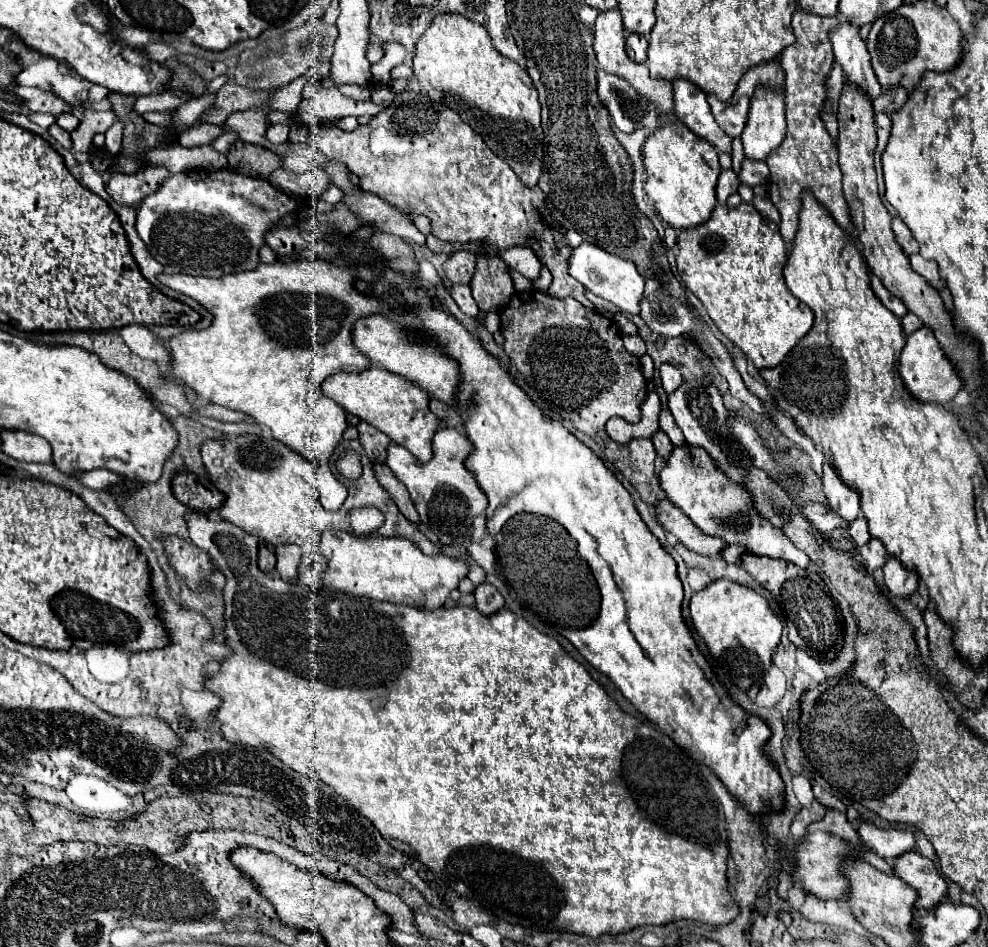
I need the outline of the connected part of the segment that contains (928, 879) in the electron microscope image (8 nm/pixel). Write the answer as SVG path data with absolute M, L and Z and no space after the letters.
M912 850L904 856L898 856L894 874L920 894L916 902L916 912L930 912L948 896L946 880L938 874L934 862L920 852Z

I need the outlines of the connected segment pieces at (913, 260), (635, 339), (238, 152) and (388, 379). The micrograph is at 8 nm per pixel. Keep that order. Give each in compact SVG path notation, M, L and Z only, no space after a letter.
M912 254L910 256L910 264L916 272L924 274L924 278L936 288L936 290L942 290L944 288L944 280L942 276L938 274L938 264L932 262L932 260L924 260L920 254Z
M626 334L626 338L624 338L624 346L626 346L628 352L636 354L638 358L646 354L646 344L644 344L644 340L642 340L640 336L636 336L636 334L632 334L632 336Z
M242 140L234 142L232 150L228 152L228 160L232 170L244 172L248 176L260 176L260 178L266 178L272 170L282 166L280 156L274 154L272 150Z
M368 368L362 372L334 374L322 388L324 394L336 400L346 412L388 434L392 442L408 448L420 462L428 462L432 458L432 438L440 426L440 418L430 410L428 392L424 392L420 386L384 368Z

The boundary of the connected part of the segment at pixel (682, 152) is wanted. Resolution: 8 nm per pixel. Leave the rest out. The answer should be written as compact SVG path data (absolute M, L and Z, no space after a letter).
M666 122L650 134L642 146L648 182L644 186L660 218L676 230L704 224L716 204L716 180L720 174L716 148L690 132L680 122Z

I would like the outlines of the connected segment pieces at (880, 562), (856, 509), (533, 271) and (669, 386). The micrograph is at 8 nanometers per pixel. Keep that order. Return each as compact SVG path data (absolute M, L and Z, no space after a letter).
M870 538L870 540L860 548L860 556L862 556L862 562L864 562L864 566L868 568L868 572L874 572L876 568L884 566L884 562L886 562L886 558L888 558L888 552L886 552L886 546L882 544L882 540Z
M830 462L824 464L822 482L824 482L824 494L828 500L828 506L848 522L856 520L856 516L860 516L860 494L840 480L838 472Z
M514 246L510 250L504 250L500 252L500 256L508 262L508 266L516 272L520 272L522 276L526 276L528 280L534 280L538 278L540 274L540 260L536 258L536 254L530 250L530 248L524 248L524 246Z
M660 364L660 378L662 378L662 388L666 394L672 394L680 384L682 384L682 374L676 366L672 364Z

